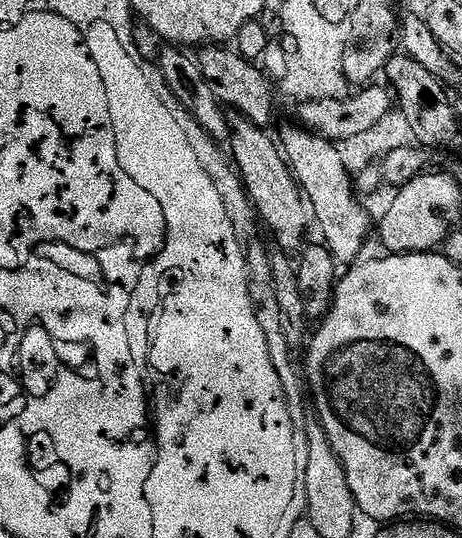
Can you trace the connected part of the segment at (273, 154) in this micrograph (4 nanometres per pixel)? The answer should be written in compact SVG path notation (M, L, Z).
M239 116L229 117L228 129L230 131L230 158L234 169L244 183L244 190L252 202L259 221L265 227L276 233L275 245L285 252L299 251L305 245L304 214L306 218L306 202L302 191L292 177L287 162L277 139L268 135L267 129L255 126L248 118Z

